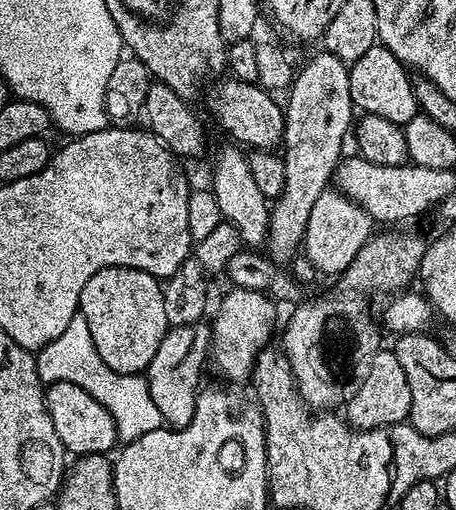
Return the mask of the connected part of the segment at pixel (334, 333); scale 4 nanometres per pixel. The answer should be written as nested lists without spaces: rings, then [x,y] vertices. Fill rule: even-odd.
[[[374,233],[367,244],[359,248],[359,256],[355,256],[336,279],[337,287],[330,292],[329,298],[317,298],[314,302],[305,300],[292,307],[293,315],[285,326],[279,346],[310,411],[336,411],[359,392],[363,371],[383,348],[383,330],[369,311],[368,298],[372,294],[389,296],[404,291],[420,271],[426,245],[426,239],[392,238],[389,234]]]

